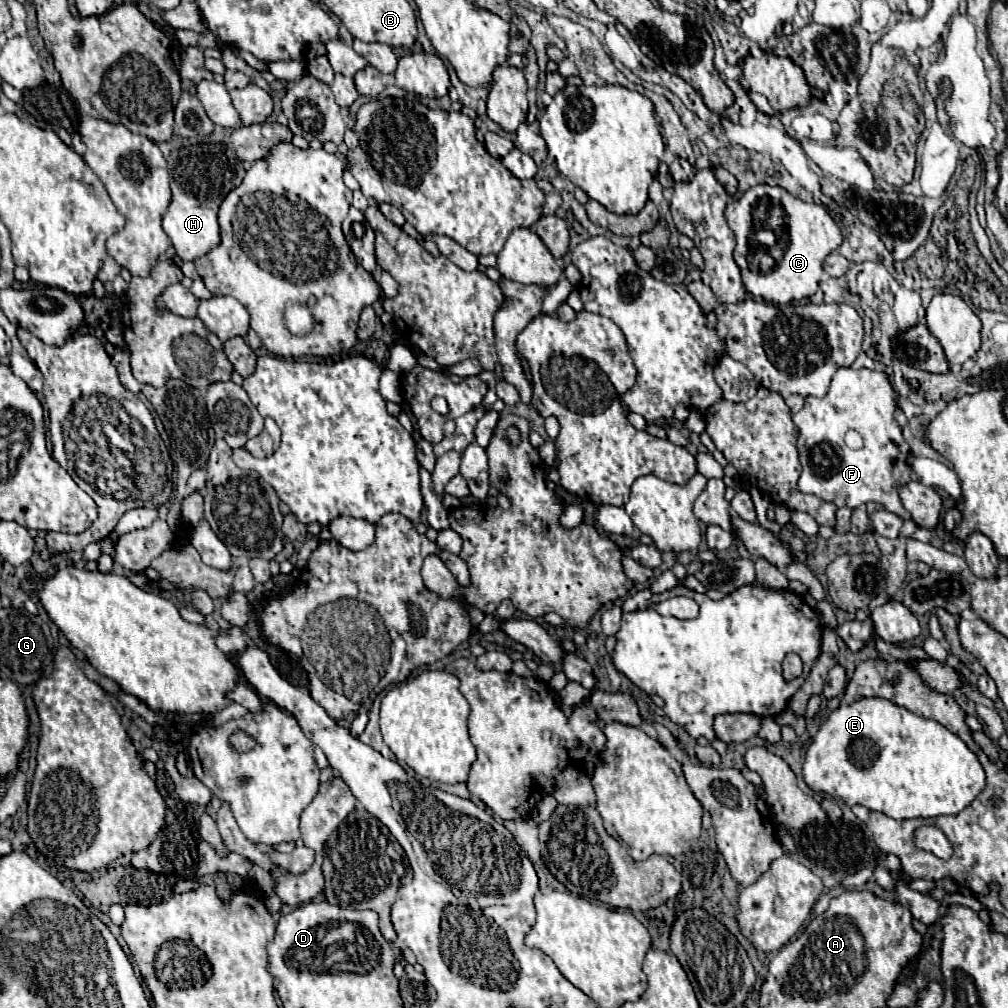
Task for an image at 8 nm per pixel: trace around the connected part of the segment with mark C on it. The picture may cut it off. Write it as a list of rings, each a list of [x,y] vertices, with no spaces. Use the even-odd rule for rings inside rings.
[[[755,185],[751,189],[747,189],[743,193],[743,197],[731,205],[731,209],[729,209],[729,213],[725,213],[725,217],[727,217],[727,225],[731,227],[731,231],[735,233],[735,239],[737,239],[733,257],[741,269],[741,279],[743,279],[745,289],[753,297],[763,297],[765,301],[771,301],[771,303],[789,303],[789,301],[799,301],[799,299],[811,297],[817,291],[817,285],[823,277],[825,257],[831,251],[835,251],[843,241],[837,223],[831,219],[831,215],[827,213],[827,209],[823,205],[805,203],[805,201],[789,195],[781,187]],[[775,207],[781,207],[783,215],[785,215],[781,227],[775,227],[771,223],[771,215],[773,215]]]

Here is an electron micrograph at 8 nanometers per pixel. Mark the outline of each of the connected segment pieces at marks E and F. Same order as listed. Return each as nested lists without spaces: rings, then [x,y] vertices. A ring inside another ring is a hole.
[[[861,699],[861,701],[855,701],[851,705],[845,705],[841,703],[827,719],[825,723],[821,725],[821,729],[817,731],[813,743],[809,745],[807,753],[805,753],[805,763],[803,763],[803,779],[805,783],[815,791],[815,793],[829,793],[833,795],[835,799],[841,799],[845,801],[849,807],[853,805],[865,805],[867,809],[873,809],[873,811],[881,811],[885,813],[887,817],[893,817],[893,819],[917,819],[917,817],[939,817],[939,815],[957,815],[961,813],[985,787],[985,771],[979,763],[979,759],[975,757],[975,753],[955,735],[955,733],[949,733],[941,723],[933,721],[933,719],[925,719],[921,715],[915,715],[911,711],[907,711],[905,707],[899,707],[887,699]]]
[[[851,367],[839,369],[833,375],[827,395],[825,397],[807,397],[803,409],[793,415],[793,423],[799,429],[797,447],[799,447],[799,461],[803,465],[803,471],[799,477],[799,491],[817,495],[819,499],[831,501],[837,507],[847,505],[851,509],[855,509],[867,501],[875,501],[875,503],[881,503],[891,513],[907,519],[907,511],[903,511],[903,505],[899,499],[899,489],[901,489],[901,485],[905,485],[909,481],[911,465],[913,465],[915,457],[911,455],[911,449],[901,435],[901,427],[893,417],[895,409],[897,409],[895,391],[891,389],[887,375],[869,371],[869,369],[857,369],[857,371]],[[849,429],[855,429],[861,433],[861,437],[863,437],[861,451],[853,451],[845,445],[843,437]]]

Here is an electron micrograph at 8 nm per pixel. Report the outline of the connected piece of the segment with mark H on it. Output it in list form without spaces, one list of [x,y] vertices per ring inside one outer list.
[[[199,143],[171,151],[167,165],[171,173],[173,197],[163,213],[163,231],[169,235],[177,255],[183,261],[193,261],[195,257],[205,255],[211,247],[219,245],[217,209],[227,193],[243,181],[243,161],[235,155],[231,145]]]

